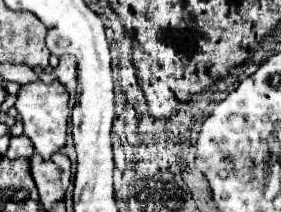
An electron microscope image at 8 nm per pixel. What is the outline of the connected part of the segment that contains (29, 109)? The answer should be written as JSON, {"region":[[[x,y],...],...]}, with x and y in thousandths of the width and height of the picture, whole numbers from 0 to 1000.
{"region":[[[128,382],[128,392],[78,401],[64,439],[57,514],[78,552],[85,637],[121,675],[121,703],[149,750],[171,750],[178,731],[192,731],[235,684],[249,505],[242,505],[242,429],[221,410],[214,382],[185,382],[185,392]]]}

